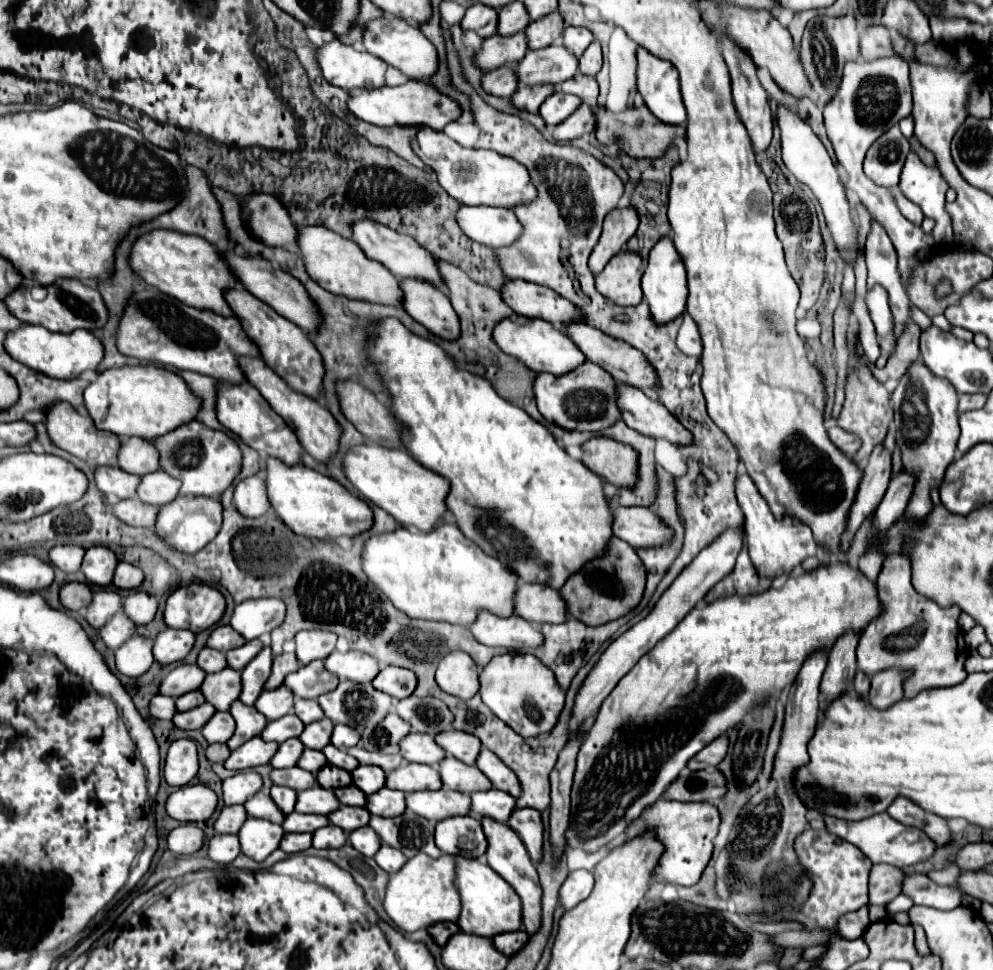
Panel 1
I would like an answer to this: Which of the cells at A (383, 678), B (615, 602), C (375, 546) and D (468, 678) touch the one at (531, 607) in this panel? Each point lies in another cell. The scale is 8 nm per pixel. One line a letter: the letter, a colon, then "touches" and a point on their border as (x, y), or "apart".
A: apart
B: touches (564, 602)
C: touches (513, 597)
D: apart

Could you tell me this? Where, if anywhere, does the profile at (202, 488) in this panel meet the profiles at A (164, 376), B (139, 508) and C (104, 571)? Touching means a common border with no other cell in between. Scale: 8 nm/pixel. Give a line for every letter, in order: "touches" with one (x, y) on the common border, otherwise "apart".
A: touches (174, 429)
B: apart
C: apart

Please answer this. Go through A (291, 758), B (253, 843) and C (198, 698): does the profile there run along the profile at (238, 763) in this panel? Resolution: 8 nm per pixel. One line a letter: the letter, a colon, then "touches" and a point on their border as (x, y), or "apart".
A: touches (275, 753)
B: apart
C: apart

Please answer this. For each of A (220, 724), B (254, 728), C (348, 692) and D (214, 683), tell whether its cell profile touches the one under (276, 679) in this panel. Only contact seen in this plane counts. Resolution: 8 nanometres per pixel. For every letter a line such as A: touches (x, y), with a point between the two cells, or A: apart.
A: apart
B: apart
C: apart
D: apart

